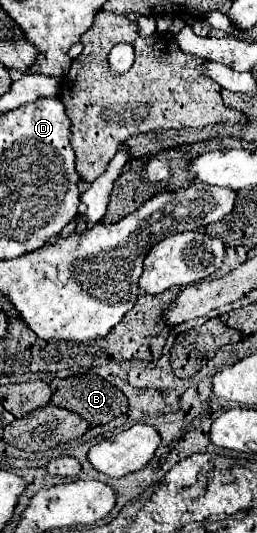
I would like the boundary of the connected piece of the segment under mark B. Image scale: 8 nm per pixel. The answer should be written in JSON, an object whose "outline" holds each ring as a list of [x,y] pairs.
{"outline":[[[95,373],[73,375],[67,379],[53,379],[51,391],[53,391],[53,397],[51,397],[53,405],[79,413],[89,425],[103,425],[125,413],[125,397],[123,397],[125,391],[117,383],[109,381],[107,377],[99,377]]]}

